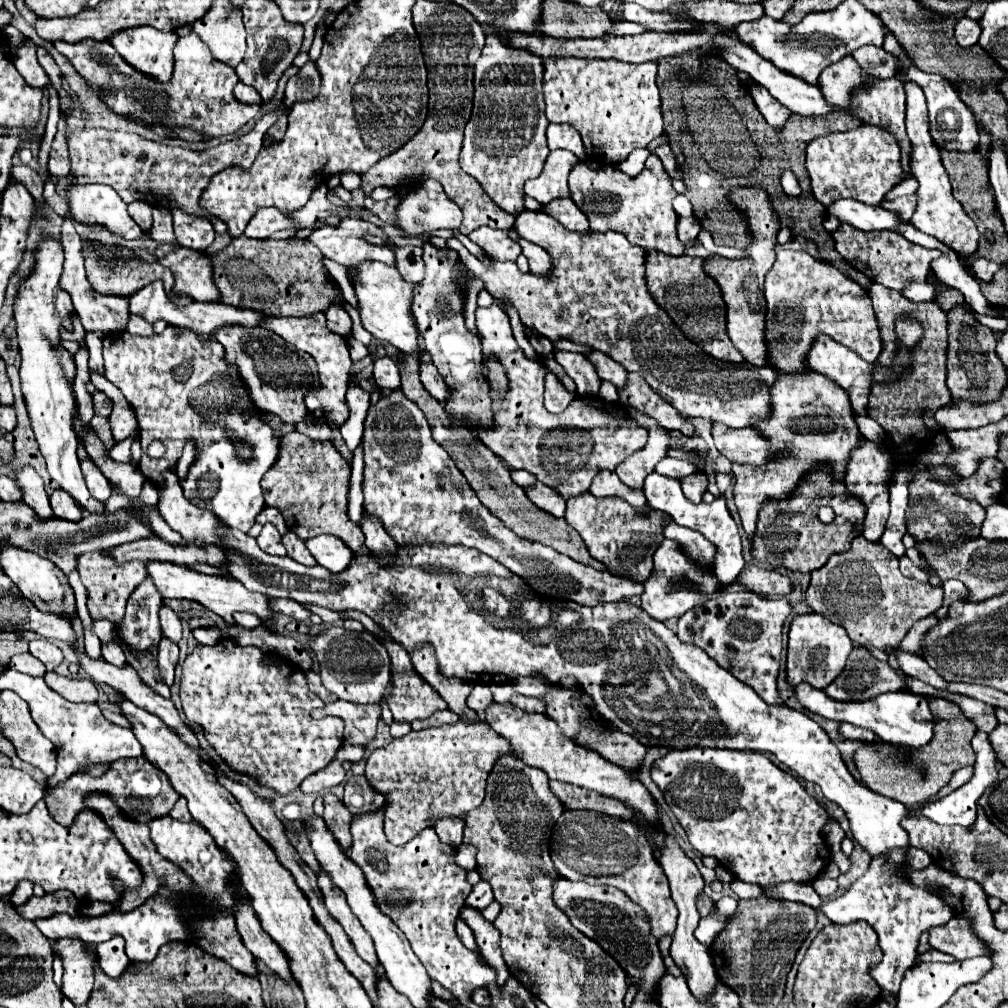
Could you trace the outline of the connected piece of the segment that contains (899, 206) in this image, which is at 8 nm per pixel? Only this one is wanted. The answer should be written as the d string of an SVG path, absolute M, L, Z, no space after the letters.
M912 194L912 196L900 196L896 202L884 202L882 208L894 210L894 212L898 212L904 220L910 220L912 214L914 214L914 208L916 208L916 194Z

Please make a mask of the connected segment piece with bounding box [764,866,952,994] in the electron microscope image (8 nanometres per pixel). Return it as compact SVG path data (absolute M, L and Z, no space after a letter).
M870 866L870 870L860 880L856 880L844 896L828 902L820 900L811 883L784 882L765 886L764 892L770 898L796 900L814 908L818 906L829 920L836 924L866 920L876 930L880 938L880 948L884 952L882 962L876 968L872 968L872 978L878 982L878 986L884 992L890 994L898 994L906 970L914 966L918 936L932 926L946 924L952 918L950 908L944 908L944 904L940 904L940 900L936 900L934 895L928 894L921 888L912 888L912 884L904 884L904 880L896 880L896 876L884 876L884 872L876 870L876 866Z

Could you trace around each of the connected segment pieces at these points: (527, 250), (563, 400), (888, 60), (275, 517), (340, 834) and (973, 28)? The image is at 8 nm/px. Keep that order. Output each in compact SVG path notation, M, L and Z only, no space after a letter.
M510 230L510 236L522 246L522 254L528 258L530 262L530 272L542 278L552 278L554 272L554 264L552 264L552 256L548 256L548 252L536 244L528 244L526 240L522 240L520 236L516 236L514 230Z
M546 368L546 396L544 396L544 406L548 408L548 412L562 412L564 408L568 408L568 404L576 398L576 392L570 392L564 388L564 384L556 378L554 372L550 372Z
M864 46L852 52L854 60L860 64L860 68L876 78L892 78L896 76L896 58L888 56L884 48L878 46Z
M266 506L266 508L258 514L256 522L260 522L260 524L272 522L272 524L280 530L280 534L284 534L284 532L288 530L288 528L286 528L286 524L284 524L284 518L282 518L282 516L280 516L280 512L276 512L276 508L272 508L272 506Z
M324 794L324 820L328 824L328 828L334 832L334 836L340 840L342 848L350 848L350 822L352 822L352 814L350 810L344 806L344 802L340 798L336 798L334 794Z
M964 16L964 18L956 20L954 36L956 36L956 40L958 40L958 44L960 44L960 46L964 46L964 48L974 46L974 44L978 42L980 32L982 32L982 28L980 28L978 20L972 20L972 18L968 18L968 16Z

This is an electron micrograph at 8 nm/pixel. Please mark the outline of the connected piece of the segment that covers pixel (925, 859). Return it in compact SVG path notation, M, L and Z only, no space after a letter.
M912 848L910 860L912 860L914 868L924 868L926 864L932 864L932 856L926 850L922 850L922 848Z

